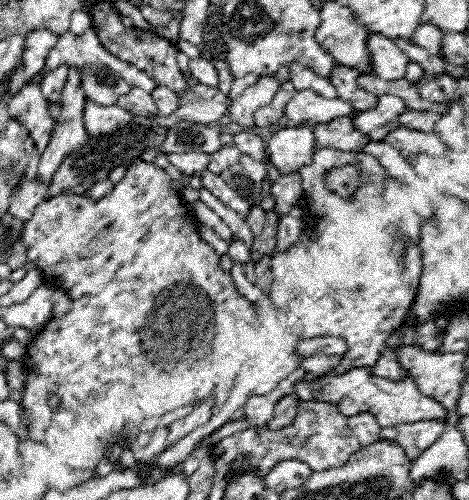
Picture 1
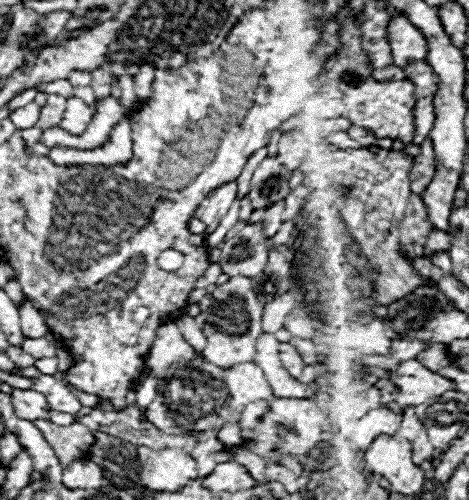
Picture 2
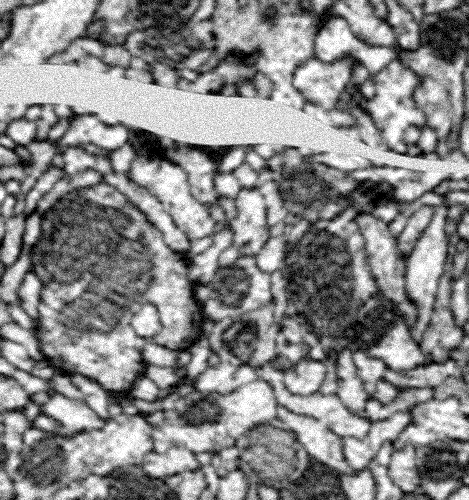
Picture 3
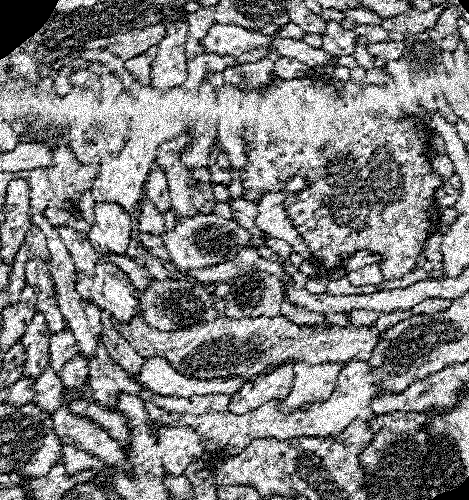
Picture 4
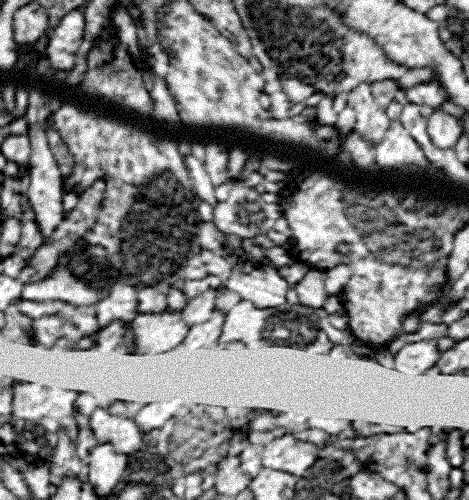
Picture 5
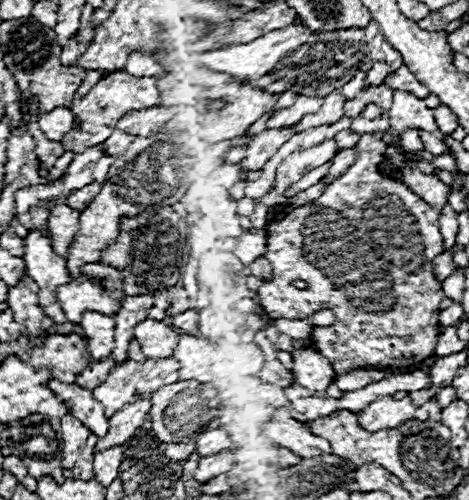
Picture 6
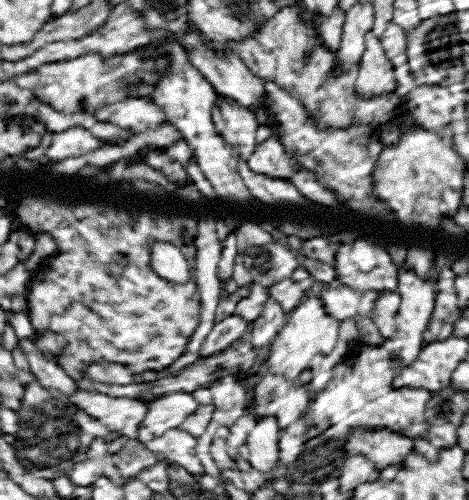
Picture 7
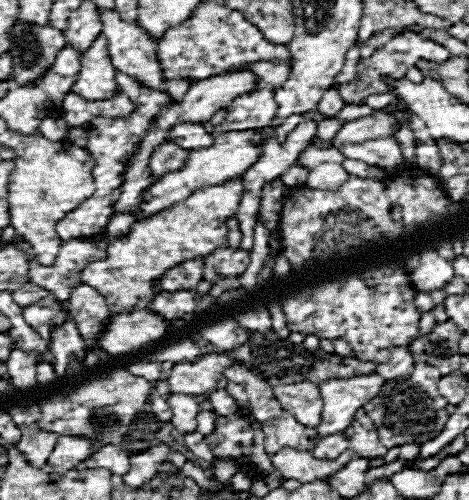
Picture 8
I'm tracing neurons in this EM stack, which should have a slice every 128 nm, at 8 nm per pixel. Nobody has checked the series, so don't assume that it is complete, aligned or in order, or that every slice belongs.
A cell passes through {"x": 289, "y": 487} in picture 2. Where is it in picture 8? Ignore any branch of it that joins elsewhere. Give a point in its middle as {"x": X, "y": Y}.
{"x": 158, "y": 399}

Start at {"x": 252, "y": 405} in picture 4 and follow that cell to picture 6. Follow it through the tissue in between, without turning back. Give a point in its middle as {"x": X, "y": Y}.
{"x": 144, "y": 122}

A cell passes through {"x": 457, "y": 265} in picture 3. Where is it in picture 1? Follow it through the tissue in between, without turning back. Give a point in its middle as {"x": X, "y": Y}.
{"x": 424, "y": 120}

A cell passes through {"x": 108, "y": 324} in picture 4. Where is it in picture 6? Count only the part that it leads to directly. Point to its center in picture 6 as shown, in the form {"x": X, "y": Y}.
{"x": 64, "y": 219}

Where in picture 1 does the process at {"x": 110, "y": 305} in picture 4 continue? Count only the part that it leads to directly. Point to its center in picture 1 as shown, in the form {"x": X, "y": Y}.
{"x": 289, "y": 147}

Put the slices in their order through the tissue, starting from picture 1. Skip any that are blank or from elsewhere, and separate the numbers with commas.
1, 8, 7, 4, 6, 3, 5, 2

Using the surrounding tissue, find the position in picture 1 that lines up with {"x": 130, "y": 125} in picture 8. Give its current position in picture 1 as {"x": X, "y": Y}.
{"x": 400, "y": 350}

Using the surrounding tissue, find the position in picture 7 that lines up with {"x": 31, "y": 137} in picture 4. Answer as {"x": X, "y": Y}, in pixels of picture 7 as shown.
{"x": 337, "y": 451}

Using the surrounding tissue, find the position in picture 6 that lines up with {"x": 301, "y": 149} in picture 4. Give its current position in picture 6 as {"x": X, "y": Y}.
{"x": 339, "y": 308}

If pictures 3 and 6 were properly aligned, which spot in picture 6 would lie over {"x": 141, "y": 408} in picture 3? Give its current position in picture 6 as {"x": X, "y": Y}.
{"x": 323, "y": 390}

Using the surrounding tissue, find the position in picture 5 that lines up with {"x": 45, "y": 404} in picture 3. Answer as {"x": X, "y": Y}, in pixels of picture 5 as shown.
{"x": 428, "y": 354}

